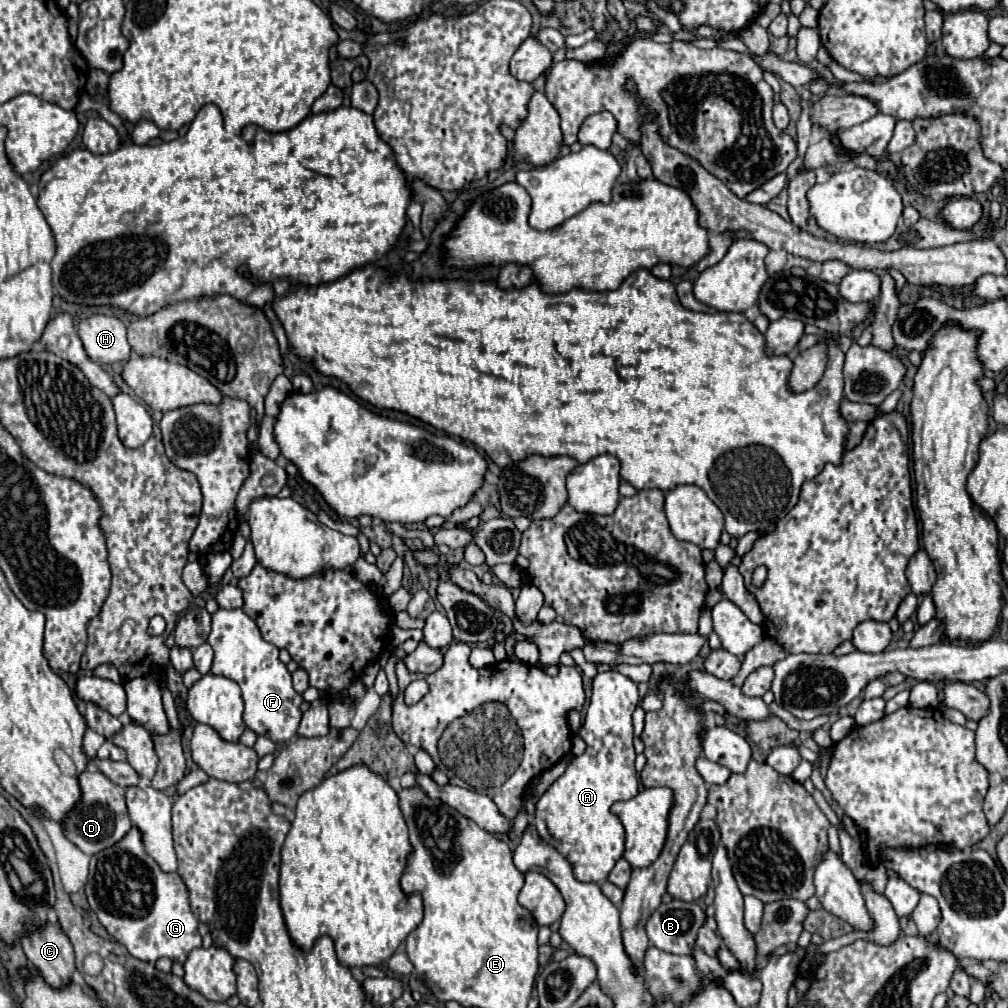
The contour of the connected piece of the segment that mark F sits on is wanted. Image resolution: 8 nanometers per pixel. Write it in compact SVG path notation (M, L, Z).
M218 610L212 614L212 632L208 636L208 644L214 648L214 664L212 674L234 680L246 704L244 722L256 732L256 736L270 738L276 746L286 744L296 736L298 724L302 720L302 694L292 688L292 676L286 670L286 664L278 658L278 648L266 642L256 626L256 622L242 610Z

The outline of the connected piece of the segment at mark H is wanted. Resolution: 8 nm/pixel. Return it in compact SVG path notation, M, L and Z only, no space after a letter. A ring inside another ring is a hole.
M94 314L78 324L78 336L92 362L114 364L130 358L126 326L114 316Z

